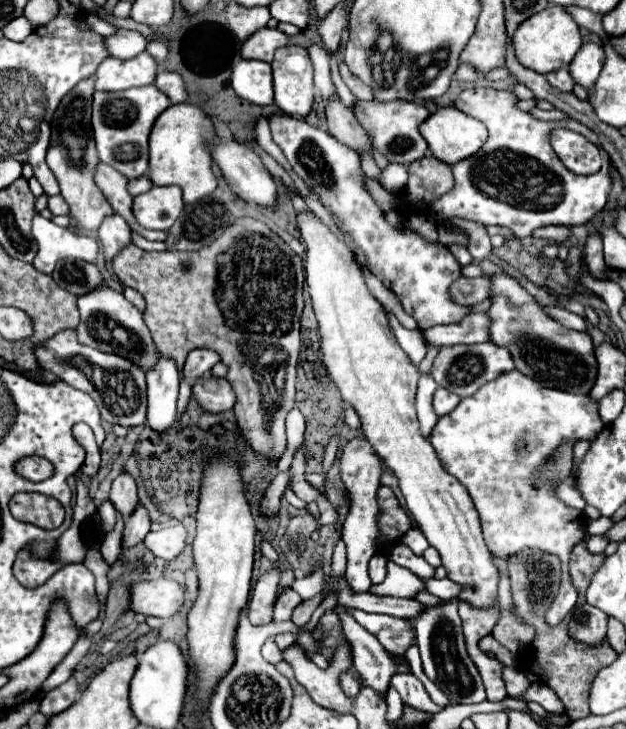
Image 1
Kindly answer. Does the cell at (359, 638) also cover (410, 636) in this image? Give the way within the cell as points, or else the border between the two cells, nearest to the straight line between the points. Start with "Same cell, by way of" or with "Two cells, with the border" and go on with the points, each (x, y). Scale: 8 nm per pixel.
Two cells, with the border (354, 609), (352, 611), (354, 619), (364, 629), (372, 633), (382, 643), (388, 653), (391, 653), (393, 656), (404, 657)

